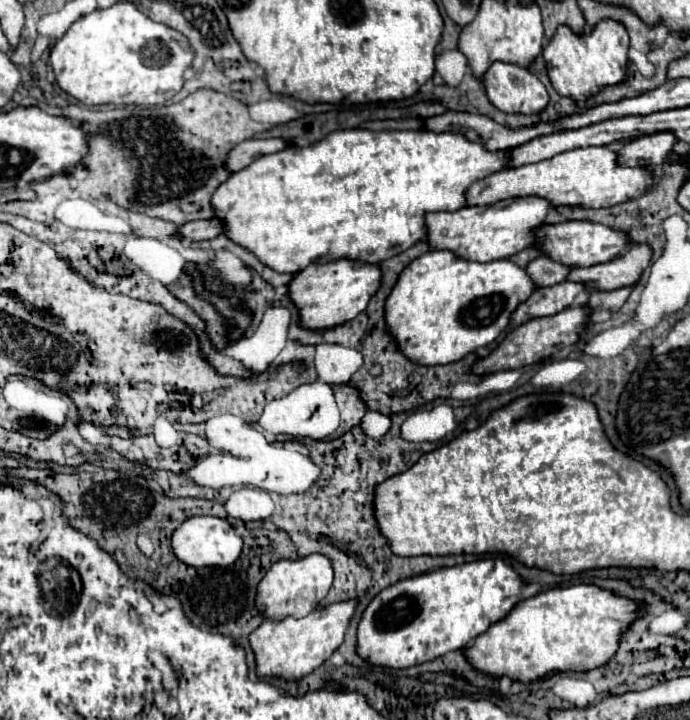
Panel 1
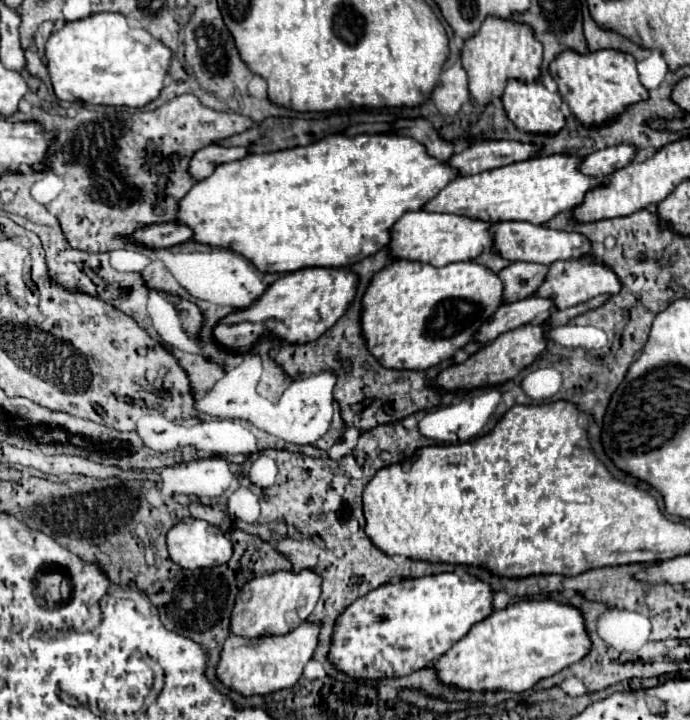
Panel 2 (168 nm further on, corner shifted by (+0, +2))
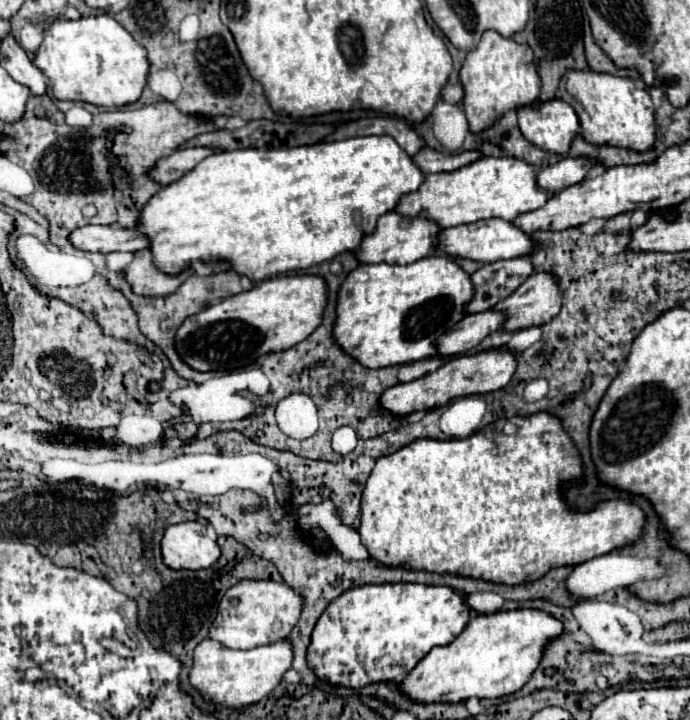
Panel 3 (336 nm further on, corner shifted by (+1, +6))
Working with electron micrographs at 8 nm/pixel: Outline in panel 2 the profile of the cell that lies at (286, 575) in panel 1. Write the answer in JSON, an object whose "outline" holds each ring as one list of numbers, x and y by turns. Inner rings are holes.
{"outline":[[313,570,295,572,275,572,265,574,255,580,249,580,235,598,231,612,231,634,243,638,259,638,259,636,285,636,293,632,307,616,313,612,317,600,321,596,321,576]]}

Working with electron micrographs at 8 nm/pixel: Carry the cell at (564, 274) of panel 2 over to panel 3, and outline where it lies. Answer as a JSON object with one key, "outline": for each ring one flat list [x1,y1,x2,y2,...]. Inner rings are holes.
{"outline":[[534,272,514,294,500,300,494,308,514,312,514,316,506,320,508,330,542,326,562,308,560,280,550,272]]}

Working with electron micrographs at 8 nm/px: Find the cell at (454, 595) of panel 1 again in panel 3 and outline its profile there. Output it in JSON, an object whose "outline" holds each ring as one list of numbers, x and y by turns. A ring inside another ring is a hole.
{"outline":[[372,584,362,588,352,588,344,592,326,608,322,620,314,628,310,642,308,664,316,670,322,682,346,688,362,688,374,682,402,682,412,668,434,648,450,644,468,624,470,606,466,604,466,594,460,594,452,586,428,586,428,584]]}

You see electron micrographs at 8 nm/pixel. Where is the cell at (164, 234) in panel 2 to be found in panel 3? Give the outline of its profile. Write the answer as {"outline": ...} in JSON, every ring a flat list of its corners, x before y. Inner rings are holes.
{"outline":[[84,226,72,232,72,244,88,252,138,252,150,248,150,238,138,228]]}

